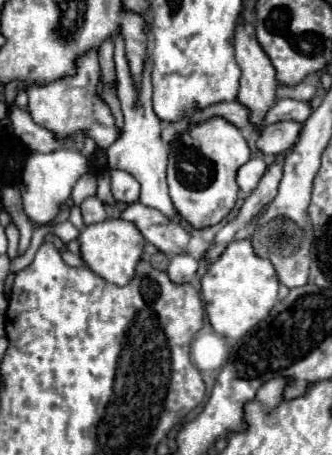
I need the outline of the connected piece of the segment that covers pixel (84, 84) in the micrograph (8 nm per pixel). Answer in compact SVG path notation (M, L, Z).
M86 50L86 54L78 56L74 64L76 64L76 72L70 74L70 78L46 82L46 86L26 86L26 94L30 98L28 112L36 124L52 130L58 136L74 136L76 130L84 130L96 140L98 148L108 148L120 138L120 130L104 100L94 96L96 82L100 76L96 50Z

